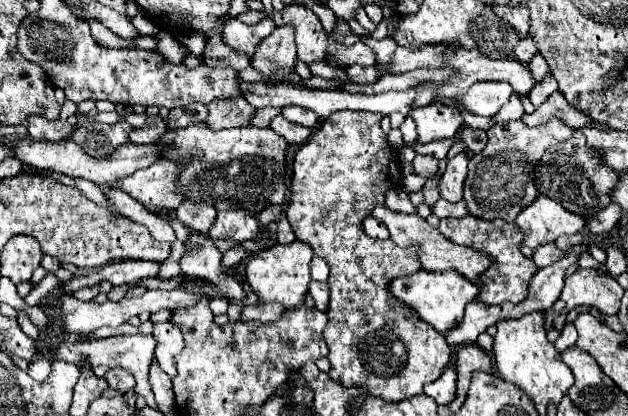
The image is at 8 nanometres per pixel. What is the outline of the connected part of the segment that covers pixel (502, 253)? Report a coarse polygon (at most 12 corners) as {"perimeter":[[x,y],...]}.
{"perimeter":[[441,219],[439,231],[493,259],[479,299],[521,303],[537,265],[503,219]]}

